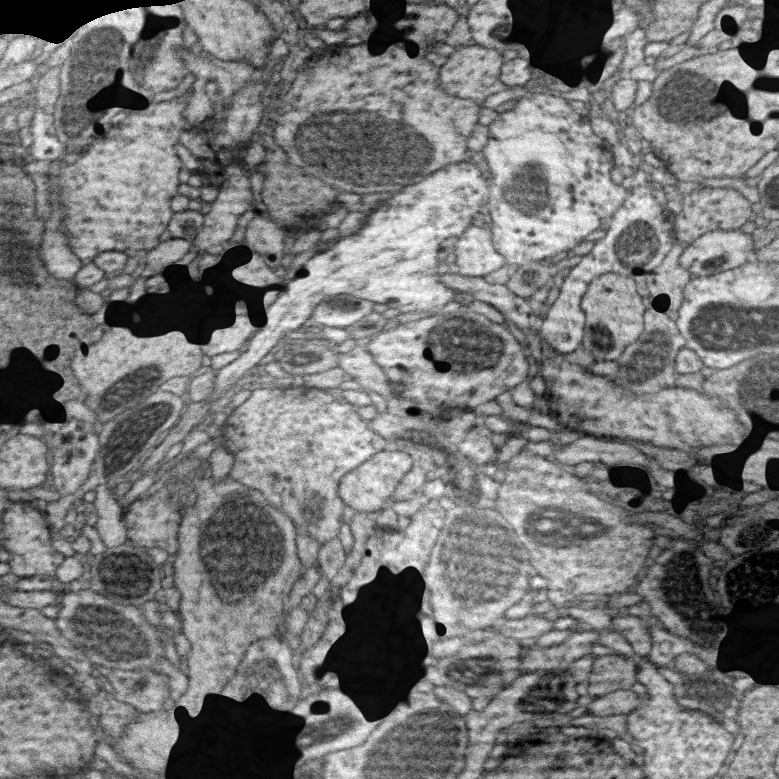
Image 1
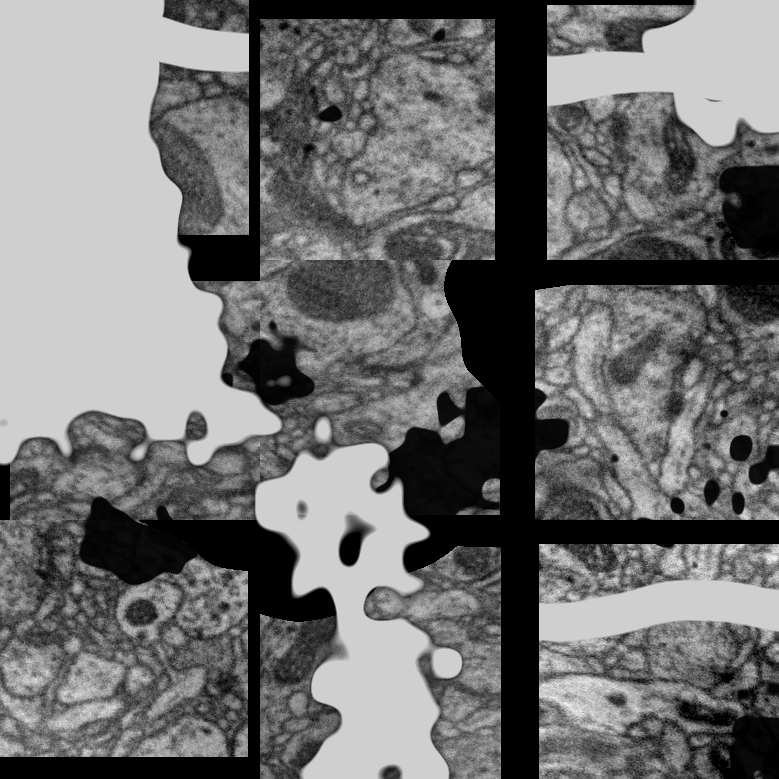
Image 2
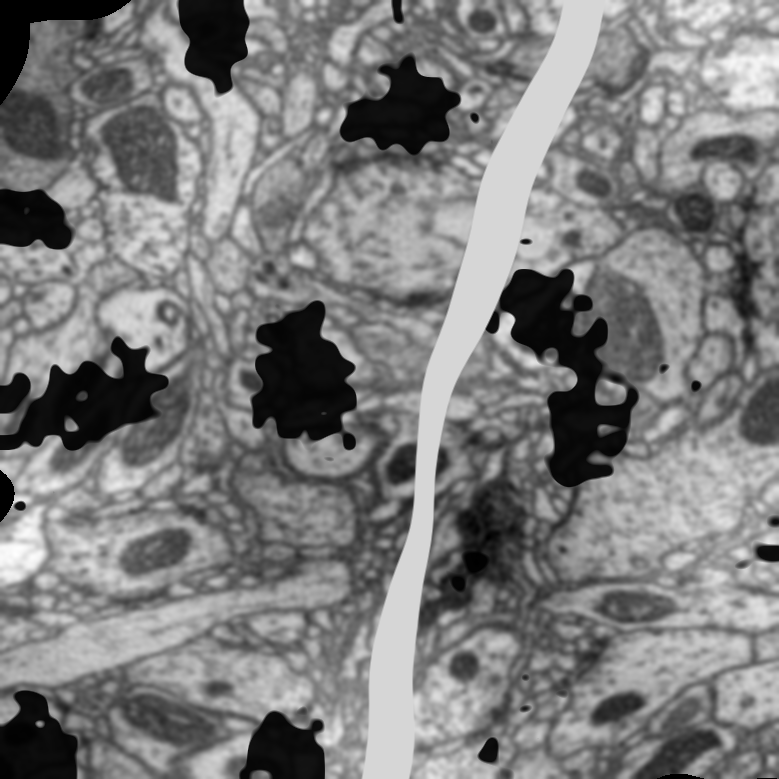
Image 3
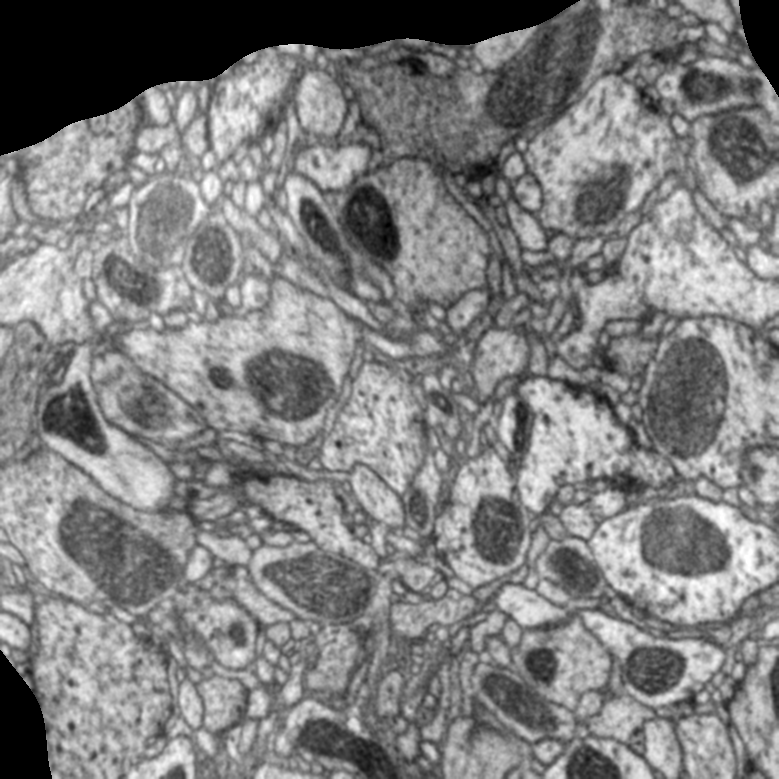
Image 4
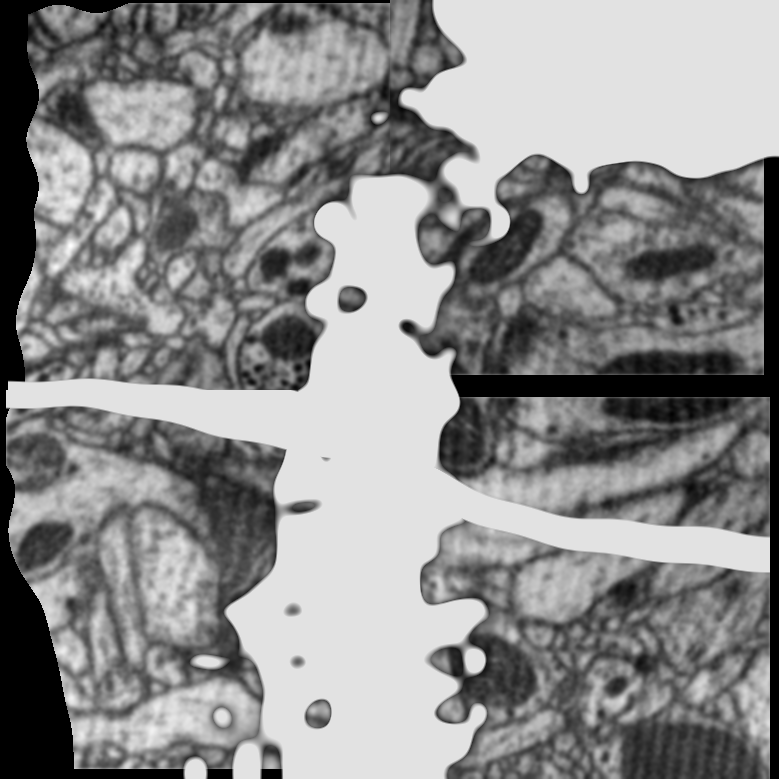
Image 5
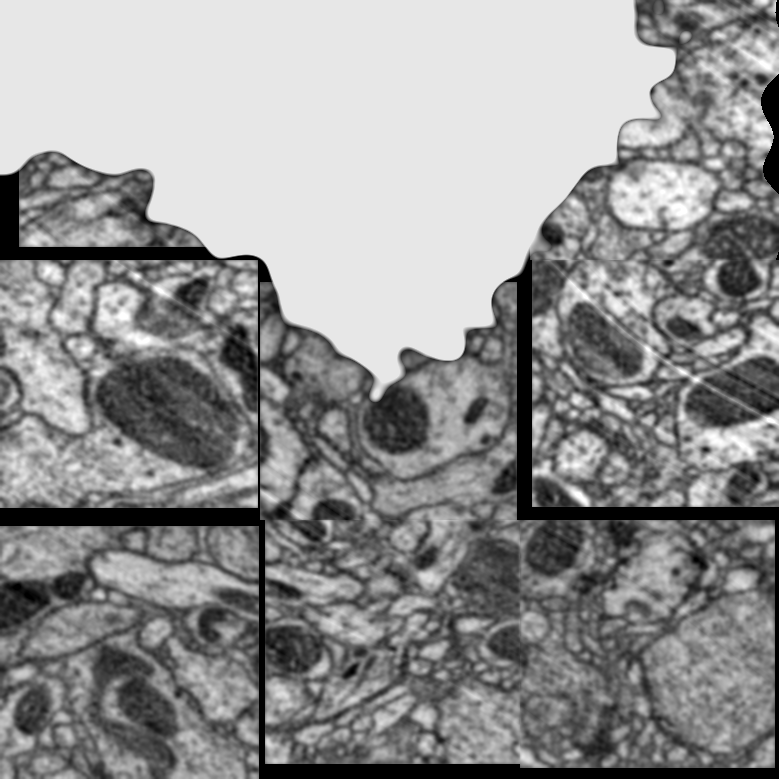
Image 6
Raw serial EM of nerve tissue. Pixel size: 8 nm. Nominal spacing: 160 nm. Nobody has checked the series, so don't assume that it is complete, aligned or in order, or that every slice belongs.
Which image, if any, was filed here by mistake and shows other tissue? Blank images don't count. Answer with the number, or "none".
5

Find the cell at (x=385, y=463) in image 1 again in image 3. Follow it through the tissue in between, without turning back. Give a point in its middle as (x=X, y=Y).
(x=327, y=453)

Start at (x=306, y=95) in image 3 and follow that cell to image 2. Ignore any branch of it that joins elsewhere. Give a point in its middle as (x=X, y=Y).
(x=685, y=649)

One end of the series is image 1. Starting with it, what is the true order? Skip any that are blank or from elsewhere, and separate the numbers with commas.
1, 4, 6, 2, 3

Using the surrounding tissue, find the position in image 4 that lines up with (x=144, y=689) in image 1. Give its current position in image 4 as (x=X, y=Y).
(x=108, y=278)

